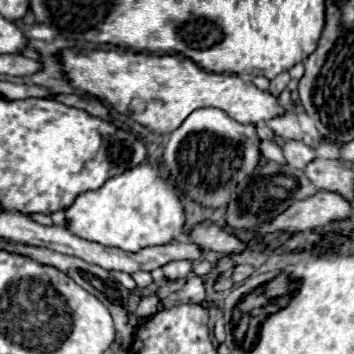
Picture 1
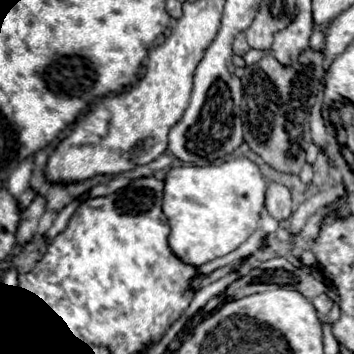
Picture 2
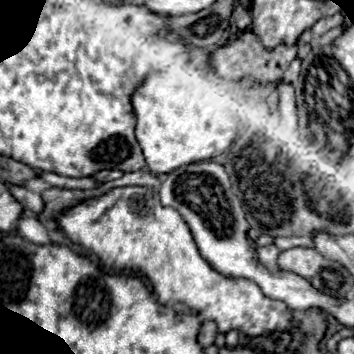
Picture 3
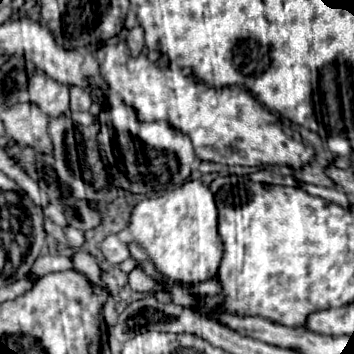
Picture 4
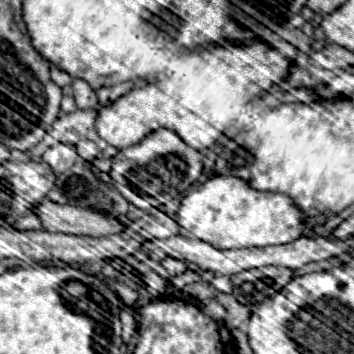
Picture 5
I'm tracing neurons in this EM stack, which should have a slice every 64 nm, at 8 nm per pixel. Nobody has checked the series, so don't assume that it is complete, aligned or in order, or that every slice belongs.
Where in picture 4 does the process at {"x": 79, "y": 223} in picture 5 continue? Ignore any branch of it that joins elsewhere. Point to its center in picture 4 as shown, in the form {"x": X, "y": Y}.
{"x": 26, "y": 124}

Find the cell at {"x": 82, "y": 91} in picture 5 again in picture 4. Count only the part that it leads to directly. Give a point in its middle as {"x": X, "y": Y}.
{"x": 136, "y": 38}

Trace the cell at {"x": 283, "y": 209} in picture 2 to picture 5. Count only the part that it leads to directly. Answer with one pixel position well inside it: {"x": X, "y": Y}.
{"x": 176, "y": 267}

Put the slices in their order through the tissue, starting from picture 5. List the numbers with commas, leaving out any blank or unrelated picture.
5, 1, 4, 2, 3

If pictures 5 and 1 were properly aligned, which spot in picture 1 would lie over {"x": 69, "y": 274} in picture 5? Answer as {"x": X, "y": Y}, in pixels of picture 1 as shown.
{"x": 289, "y": 272}

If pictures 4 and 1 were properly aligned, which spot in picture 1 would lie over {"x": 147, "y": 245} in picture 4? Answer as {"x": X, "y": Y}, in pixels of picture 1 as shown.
{"x": 153, "y": 244}

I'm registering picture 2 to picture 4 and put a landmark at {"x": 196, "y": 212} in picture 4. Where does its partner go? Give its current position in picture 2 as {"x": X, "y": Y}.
{"x": 187, "y": 201}

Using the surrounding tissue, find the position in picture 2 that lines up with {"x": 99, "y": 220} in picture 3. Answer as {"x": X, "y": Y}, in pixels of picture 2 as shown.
{"x": 97, "y": 144}

